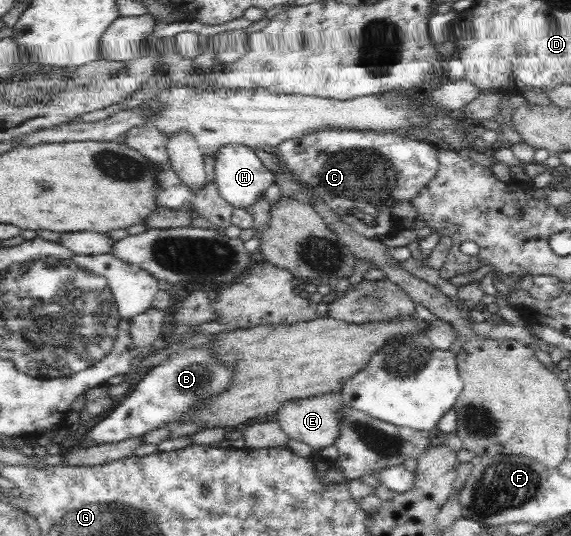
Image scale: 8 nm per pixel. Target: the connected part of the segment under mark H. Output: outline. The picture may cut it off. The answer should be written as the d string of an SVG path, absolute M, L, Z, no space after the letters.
M226 143L225 146L221 146L218 149L214 158L215 186L220 196L234 208L246 208L258 198L259 194L263 194L263 191L271 183L275 182L271 172L261 164L252 148L246 145Z

